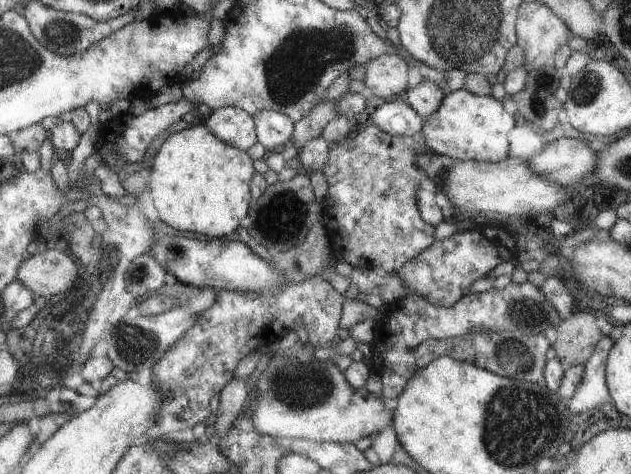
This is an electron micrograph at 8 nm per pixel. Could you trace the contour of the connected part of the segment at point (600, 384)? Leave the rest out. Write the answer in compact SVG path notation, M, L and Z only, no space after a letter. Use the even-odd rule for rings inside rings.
M603 336L595 346L592 356L583 364L583 377L577 391L568 399L568 412L578 414L610 401L605 368L606 359L615 341Z

